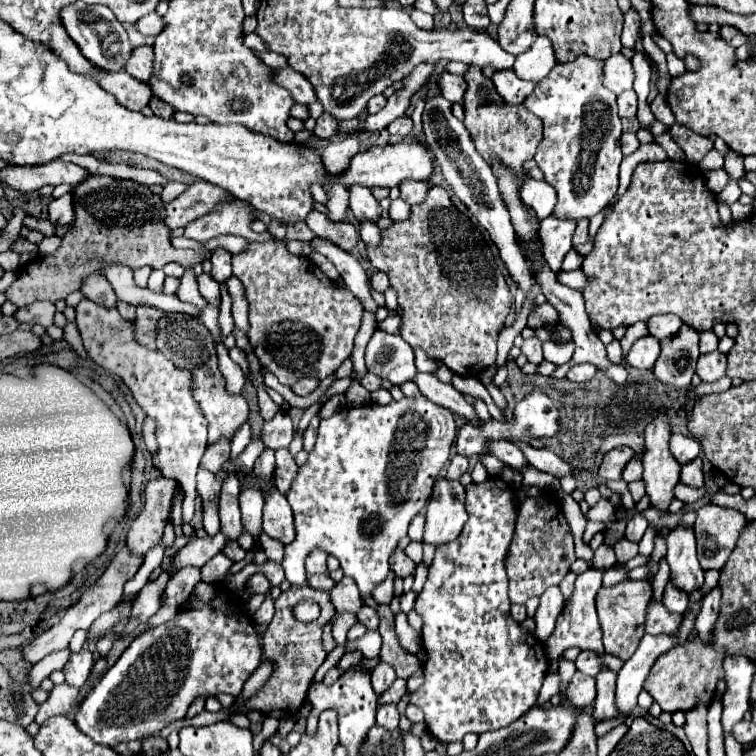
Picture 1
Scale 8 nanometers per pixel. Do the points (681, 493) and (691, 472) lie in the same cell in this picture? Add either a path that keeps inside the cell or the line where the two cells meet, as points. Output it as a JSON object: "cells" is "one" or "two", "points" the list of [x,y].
{"cells":"two","points":[[680,482],[683,483],[685,486],[694,489],[700,489],[704,485],[706,485]]}

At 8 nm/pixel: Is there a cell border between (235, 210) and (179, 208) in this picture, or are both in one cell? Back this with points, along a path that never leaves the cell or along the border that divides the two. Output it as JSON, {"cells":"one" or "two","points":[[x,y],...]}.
{"cells":"two","points":[[185,228],[194,219],[207,215],[217,204],[230,202],[235,199]]}

